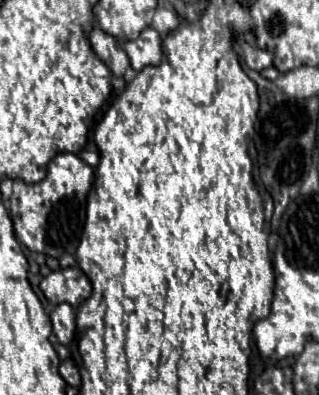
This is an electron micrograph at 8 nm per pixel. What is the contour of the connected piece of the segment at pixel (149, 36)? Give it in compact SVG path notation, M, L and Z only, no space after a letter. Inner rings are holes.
M147 27L137 39L125 41L123 49L129 55L131 67L137 71L141 71L147 65L159 65L159 61L161 61L161 35L153 27Z

